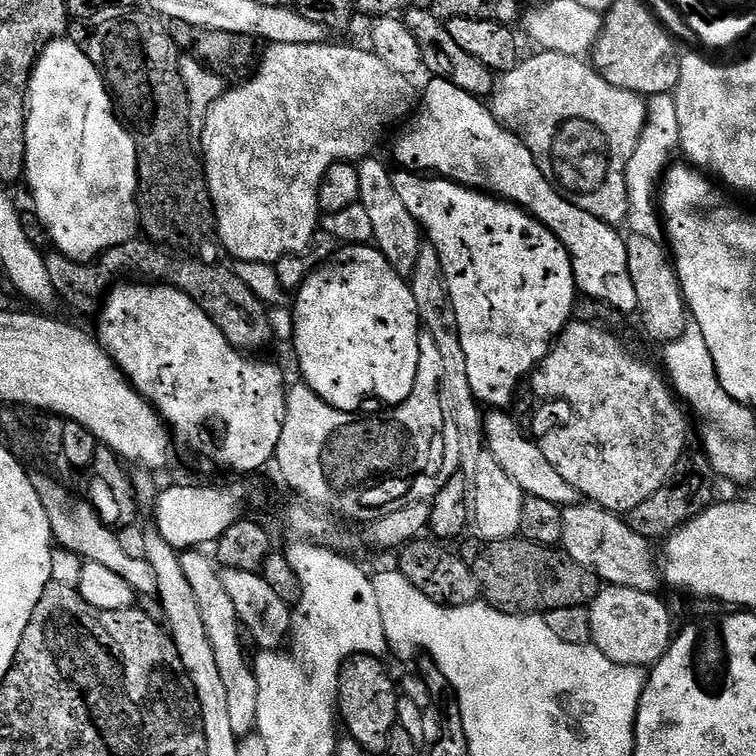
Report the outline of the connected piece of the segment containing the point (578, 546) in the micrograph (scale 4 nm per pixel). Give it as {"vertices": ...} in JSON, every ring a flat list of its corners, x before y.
{"vertices":[[579,502,564,508,562,514,562,538,560,539,562,550,578,566,586,566,605,585,613,588,629,588,630,590,642,590,643,592,656,592,662,584,662,568,658,563,658,552,642,534,634,534,630,530,627,519,615,512,607,512,591,502]]}

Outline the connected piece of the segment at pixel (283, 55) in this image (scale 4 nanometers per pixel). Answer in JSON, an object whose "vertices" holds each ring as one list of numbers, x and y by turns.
{"vertices":[[325,42,322,44,303,44,302,46,294,46,293,44,268,44,263,49,262,59,255,71,255,73,243,82,237,83,235,86,229,87,222,98,218,98,218,102,214,102,210,106,210,110,205,114,202,127,198,132,198,148,202,153,202,163,204,165,204,173,208,179,208,189,210,190,210,198,212,199,212,209,216,212,216,229,220,231,220,242,225,253,232,255,233,261,245,260,246,262,262,262,263,264,275,265,277,260,281,260,283,256,289,256,295,252,301,252,310,242,310,238,317,232,318,225,322,220,322,213,320,211,320,203,318,202,318,186,322,182,322,174,326,174,326,170,330,170,330,166,335,164,343,164,345,162,359,162,365,157,371,157,376,152,375,148,379,146,380,139,388,132,388,127,391,124,399,125,405,118,413,115,414,109,418,104,418,88,412,85,413,81,409,77,398,74,398,70,390,70,390,66,386,66,386,62,382,62,382,58,378,58,376,53,364,48,351,48,348,44,332,44,333,42]]}

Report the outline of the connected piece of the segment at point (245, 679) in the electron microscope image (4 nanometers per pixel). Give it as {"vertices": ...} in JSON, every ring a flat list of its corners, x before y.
{"vertices":[[200,550,185,551,180,557,182,571,186,574,186,582,194,590,194,598,198,600,198,610,202,612,202,623,206,626,206,635,210,638,210,647,214,650,214,659,218,662,218,670,222,682,226,686,230,723,234,734,238,737,250,736,256,732,258,718,258,678,250,660,244,657,244,648,240,645,242,625,234,610,234,602,222,587,220,572,211,555,203,556]]}

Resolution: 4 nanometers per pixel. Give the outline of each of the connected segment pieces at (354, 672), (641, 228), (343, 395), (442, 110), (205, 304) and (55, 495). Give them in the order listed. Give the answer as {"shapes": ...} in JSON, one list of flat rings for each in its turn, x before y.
{"shapes":[[[351,656,345,660,340,668,340,685,338,686,338,716,348,727,347,735,354,742,358,742,358,746,362,746,365,753,380,752,387,753,388,743,390,742,390,730,398,727,396,711,398,710,398,691,392,685,392,676,384,669,385,661,379,656]],[[654,95,648,100,648,124,643,128,642,138,630,154,630,162,626,166,626,192,628,194,628,219,627,227,632,232,646,234,650,238,663,241,664,222,658,203,658,189,663,181,664,173,670,167,668,155,672,150,677,151,680,145,680,129,678,125,678,112,675,97]],[[348,246,339,253,338,258,321,264,315,272,308,275,306,282,301,284,295,293,292,317,294,318,294,338,291,347,296,348,296,360,300,363,301,374,304,375,301,376,303,383,308,384,310,390,318,394,318,398,322,398,327,404,343,412,360,412,367,400,381,400,384,403,381,405,395,406,406,402,406,398,410,398,410,390,414,390,414,378,418,374,418,338,422,331,418,302,414,302,411,283,399,276,398,271,394,270,377,247]],[[432,78,429,81,422,88,422,99,414,119,408,122,413,124,405,123,399,129,396,160,400,164,397,165,420,174,435,174,454,181,461,188,491,194,523,208,539,224,549,228,558,242,562,242,572,263,577,289,583,295,598,298,619,312,635,313,638,294,634,294,634,282,630,282,625,237,619,236,613,225,574,206,574,202,570,202,556,185,550,183,542,174,538,162,534,162,534,154,530,154,515,132,496,121,491,107,481,97,472,96,443,79]],[[133,238,114,246,97,256,94,262,71,260,55,250,45,251,44,261,57,297,65,300,80,316,95,317,109,289,121,278,131,278,136,282,169,284,185,292,218,326,226,340,240,351,255,352,273,343,267,305,227,265,206,263,193,260,191,256,161,250,147,238]],[[36,474,32,476,32,481,34,490,38,490,38,498,42,498,46,518,50,518,52,539,59,547,73,552,89,564,107,566,108,569,114,570,118,578,124,579,136,591,137,597,158,597,158,578,154,578,154,568,150,566,150,562,145,560,143,555,136,553,135,556,134,553,127,552,123,542,116,537,119,535,100,521,87,499,75,500,58,481,51,480,48,476]]]}

